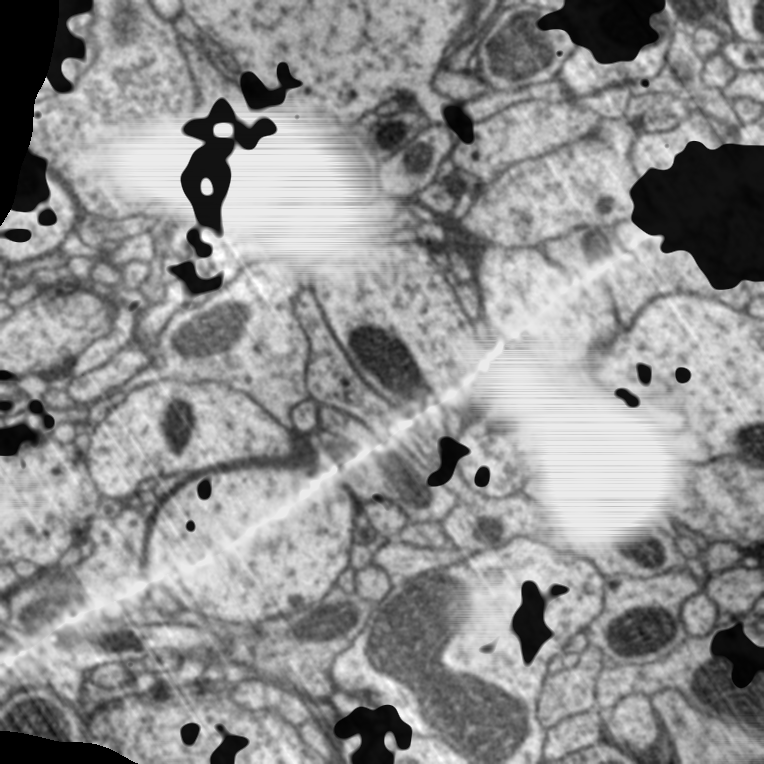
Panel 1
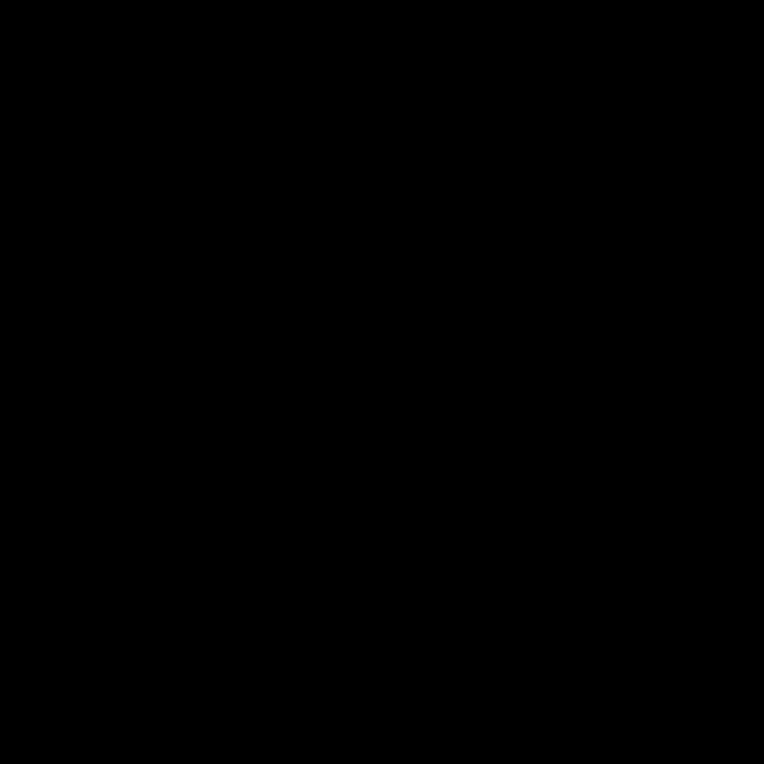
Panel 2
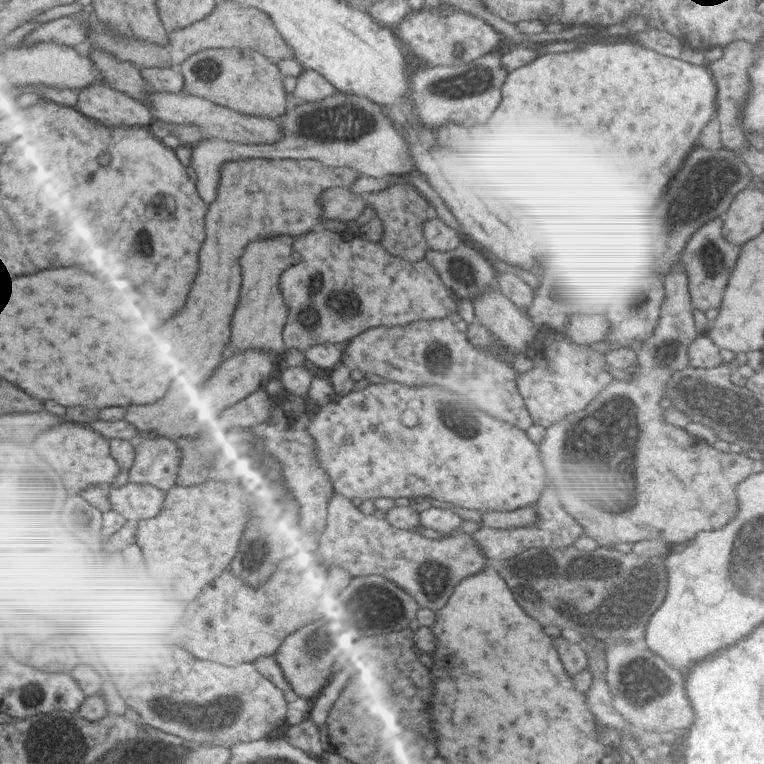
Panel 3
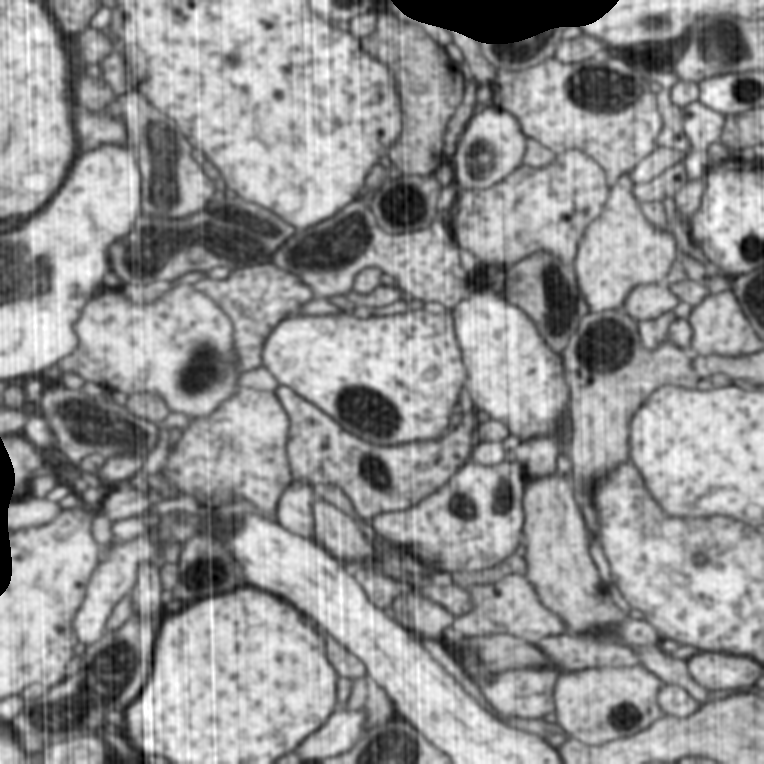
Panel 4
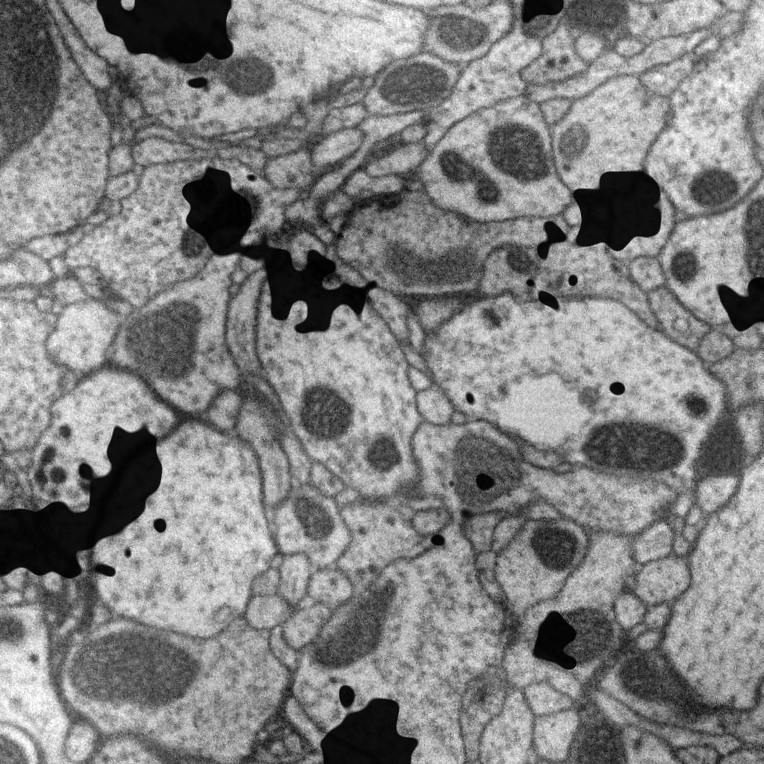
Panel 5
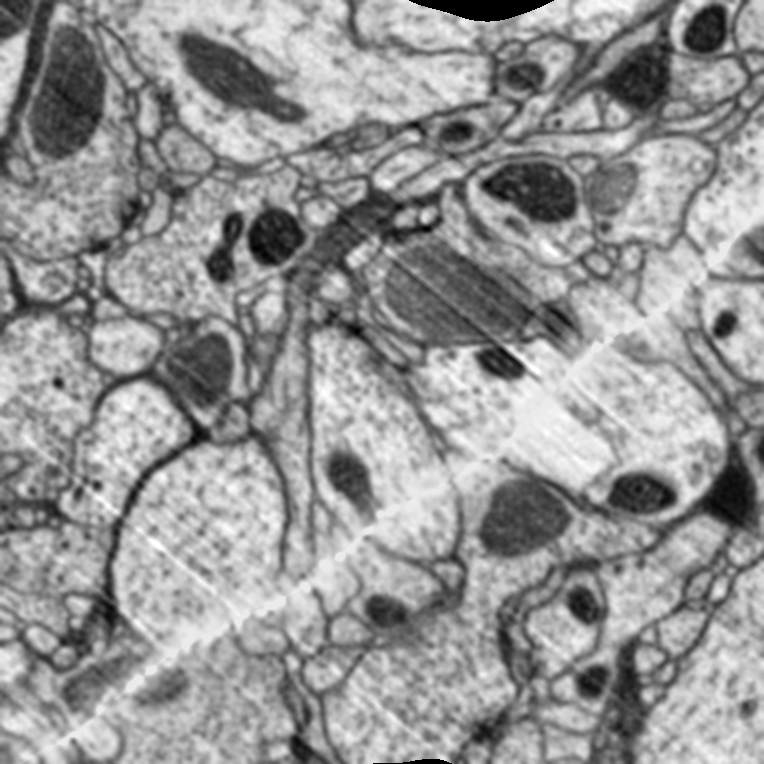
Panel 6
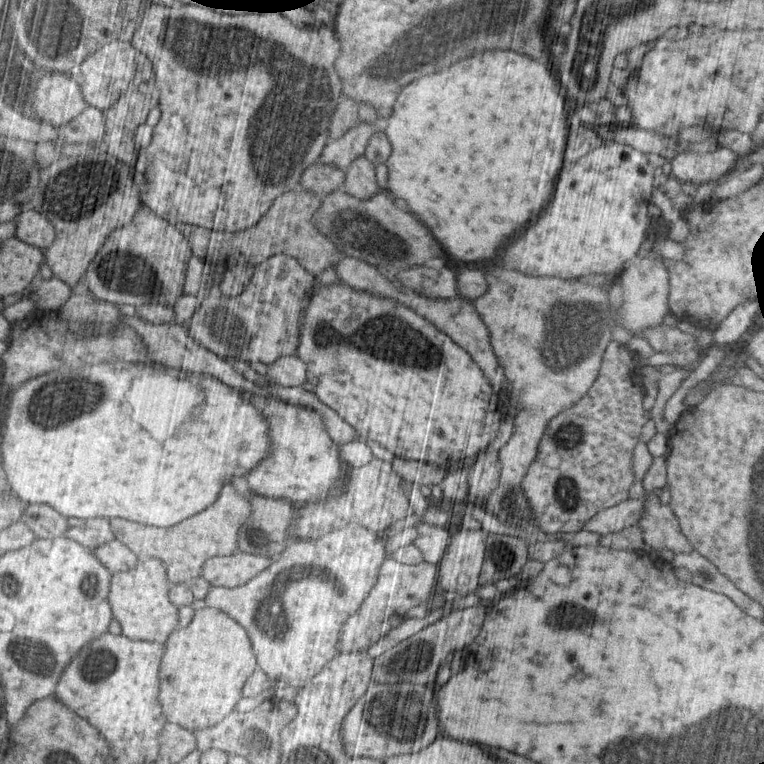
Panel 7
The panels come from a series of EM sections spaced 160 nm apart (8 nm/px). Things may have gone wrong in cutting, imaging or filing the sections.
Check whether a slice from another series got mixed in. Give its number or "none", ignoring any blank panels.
none

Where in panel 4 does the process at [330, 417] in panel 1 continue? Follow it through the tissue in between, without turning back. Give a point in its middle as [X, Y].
[475, 522]

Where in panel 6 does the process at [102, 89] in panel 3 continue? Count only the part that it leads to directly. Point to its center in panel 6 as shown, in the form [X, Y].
[678, 634]

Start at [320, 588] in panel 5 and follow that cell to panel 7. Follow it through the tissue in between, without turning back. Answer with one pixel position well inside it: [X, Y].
[319, 179]

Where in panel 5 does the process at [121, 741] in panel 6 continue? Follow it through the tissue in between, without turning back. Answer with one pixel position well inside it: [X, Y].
[84, 742]

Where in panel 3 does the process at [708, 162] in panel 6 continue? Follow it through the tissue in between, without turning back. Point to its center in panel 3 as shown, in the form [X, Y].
[193, 539]

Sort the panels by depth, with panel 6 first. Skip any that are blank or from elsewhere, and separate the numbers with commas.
6, 5, 7, 1, 4, 3

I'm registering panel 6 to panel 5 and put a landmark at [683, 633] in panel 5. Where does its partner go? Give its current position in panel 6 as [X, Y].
[702, 685]

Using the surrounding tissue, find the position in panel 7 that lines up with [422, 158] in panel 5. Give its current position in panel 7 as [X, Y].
[373, 596]

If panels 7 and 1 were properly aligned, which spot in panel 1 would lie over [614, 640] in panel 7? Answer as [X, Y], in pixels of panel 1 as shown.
[308, 24]

